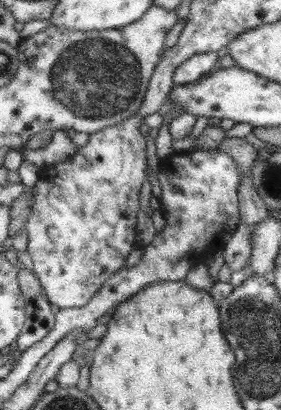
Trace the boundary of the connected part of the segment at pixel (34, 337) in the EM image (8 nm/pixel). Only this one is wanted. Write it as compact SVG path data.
M19 265L17 280L26 306L24 326L17 336L17 348L23 353L53 330L56 308L47 300L40 280L33 271Z

